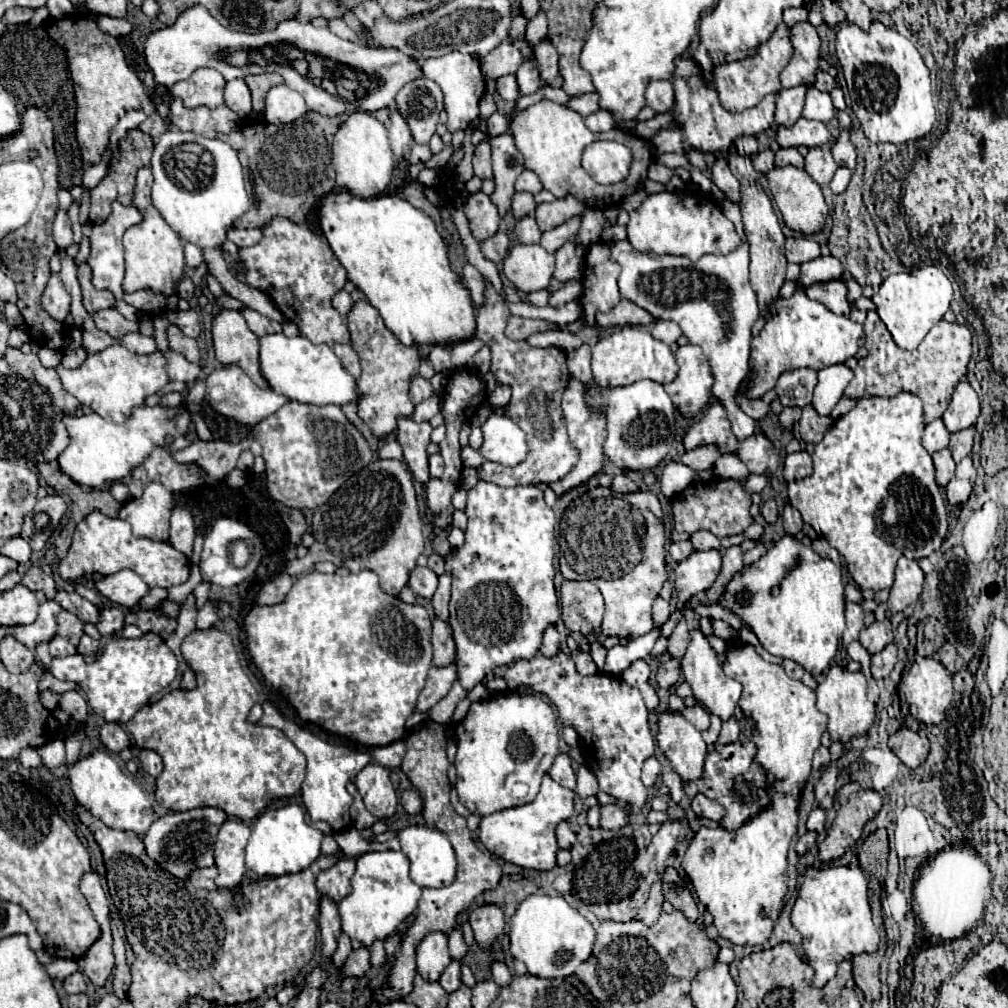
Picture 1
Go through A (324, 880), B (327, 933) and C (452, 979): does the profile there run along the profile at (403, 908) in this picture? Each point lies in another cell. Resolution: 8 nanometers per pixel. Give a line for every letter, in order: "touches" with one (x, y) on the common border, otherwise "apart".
A: touches (350, 882)
B: touches (340, 918)
C: apart

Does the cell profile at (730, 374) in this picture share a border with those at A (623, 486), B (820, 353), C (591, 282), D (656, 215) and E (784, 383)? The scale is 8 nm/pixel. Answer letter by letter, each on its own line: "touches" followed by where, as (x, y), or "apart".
A: apart
B: touches (748, 365)
C: touches (620, 270)
D: touches (702, 255)
E: apart

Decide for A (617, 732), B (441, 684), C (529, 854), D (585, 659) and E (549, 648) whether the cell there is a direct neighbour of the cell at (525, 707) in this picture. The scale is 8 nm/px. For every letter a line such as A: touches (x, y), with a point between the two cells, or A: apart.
A: touches (547, 700)
B: apart
C: touches (519, 805)
D: apart
E: apart

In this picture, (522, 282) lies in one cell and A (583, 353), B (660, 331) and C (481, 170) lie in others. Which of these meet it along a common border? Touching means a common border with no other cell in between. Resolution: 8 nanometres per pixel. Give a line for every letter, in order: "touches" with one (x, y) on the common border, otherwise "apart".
A: apart
B: apart
C: apart

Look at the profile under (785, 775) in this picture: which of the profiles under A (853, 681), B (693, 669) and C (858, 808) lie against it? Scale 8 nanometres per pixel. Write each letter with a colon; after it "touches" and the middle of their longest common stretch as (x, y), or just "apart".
A: touches (820, 711)
B: touches (733, 679)
C: apart

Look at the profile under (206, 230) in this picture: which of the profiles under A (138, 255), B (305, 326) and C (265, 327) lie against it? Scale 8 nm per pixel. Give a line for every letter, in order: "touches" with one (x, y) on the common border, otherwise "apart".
A: touches (157, 208)
B: touches (269, 298)
C: touches (263, 314)

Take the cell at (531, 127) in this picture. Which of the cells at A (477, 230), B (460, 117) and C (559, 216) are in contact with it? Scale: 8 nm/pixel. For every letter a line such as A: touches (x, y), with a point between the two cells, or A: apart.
A: apart
B: apart
C: touches (575, 197)

